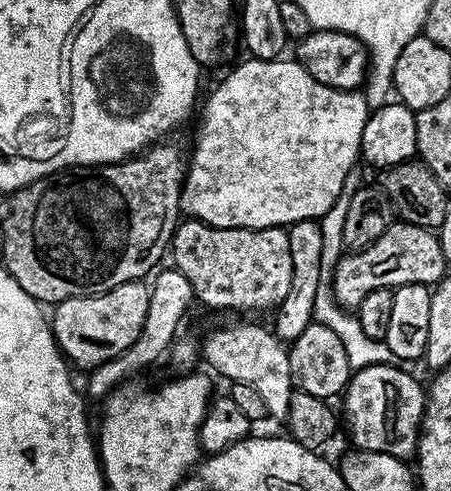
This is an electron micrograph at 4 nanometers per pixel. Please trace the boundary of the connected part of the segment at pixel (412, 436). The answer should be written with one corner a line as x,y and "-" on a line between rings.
371,364
366,367
354,370
349,377
349,383
345,386
343,392
343,400
345,399
345,415
343,411
343,427
349,430
349,435
353,438
352,446
359,451
370,451
371,453
387,453
396,459
403,459
406,461
412,460
417,454
417,437
421,434
421,418
425,412
425,396
427,394
426,388
421,387
421,383
409,371
404,371
404,366
394,364

